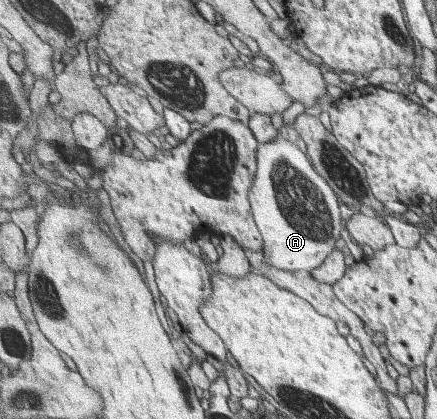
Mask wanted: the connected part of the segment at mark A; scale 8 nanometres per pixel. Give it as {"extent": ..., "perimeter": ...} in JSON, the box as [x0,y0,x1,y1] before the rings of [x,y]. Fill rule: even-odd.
{"extent":[250,135,347,272],"perimeter":[[[281,135],[272,142],[260,143],[260,171],[256,174],[256,182],[252,186],[250,197],[252,209],[255,210],[256,221],[263,231],[266,260],[283,270],[308,270],[313,272],[336,251],[338,239],[347,233],[347,224],[342,216],[342,204],[331,182],[326,181],[315,167],[309,154],[290,139]]]}

